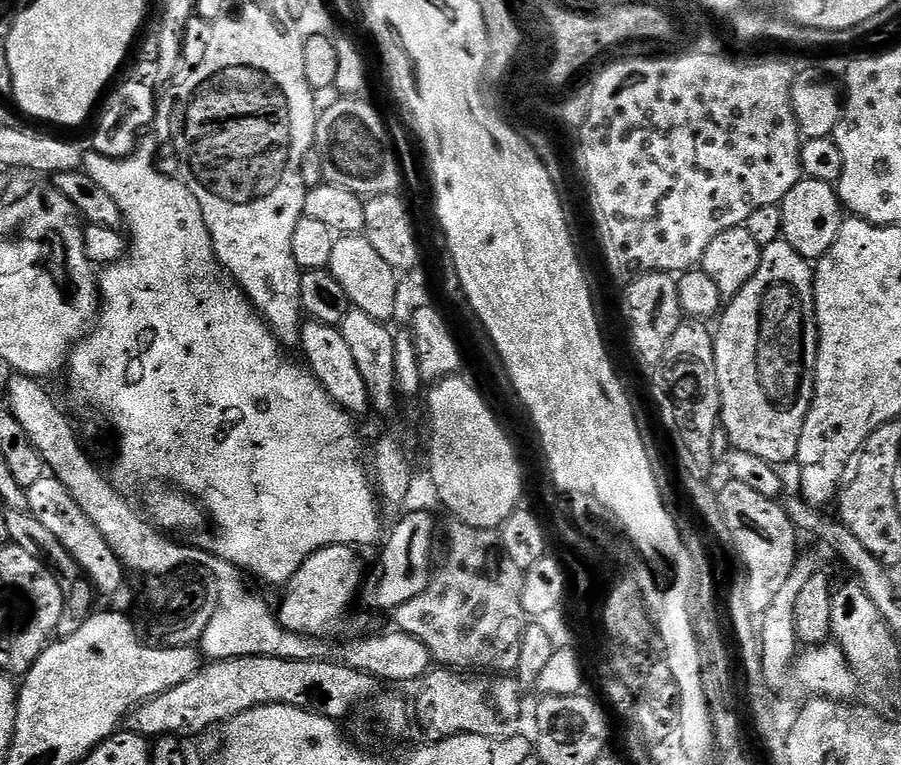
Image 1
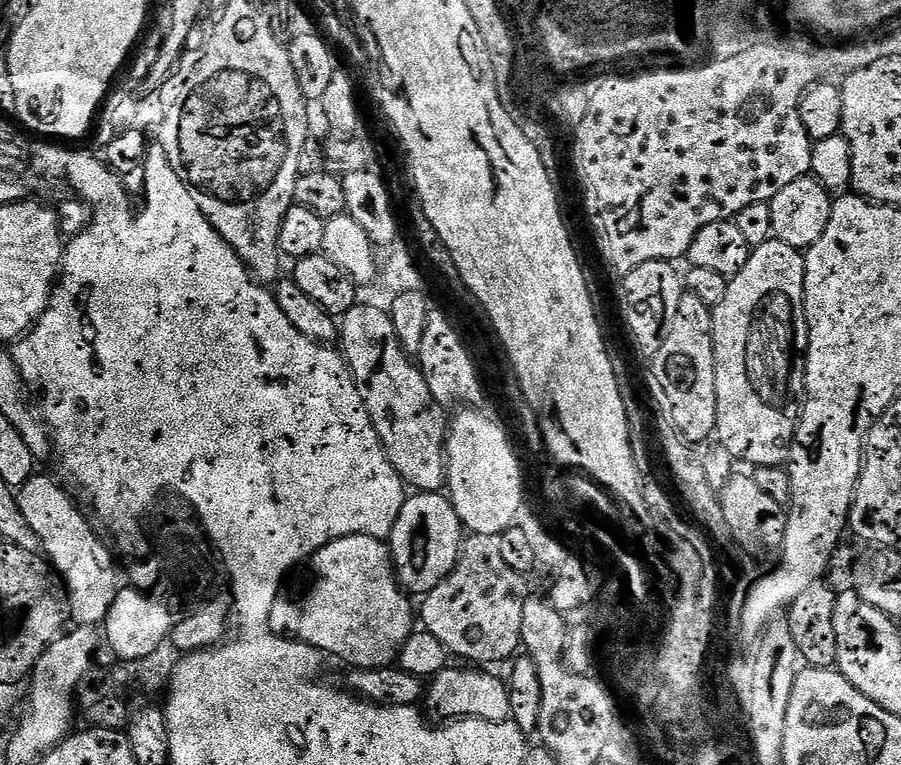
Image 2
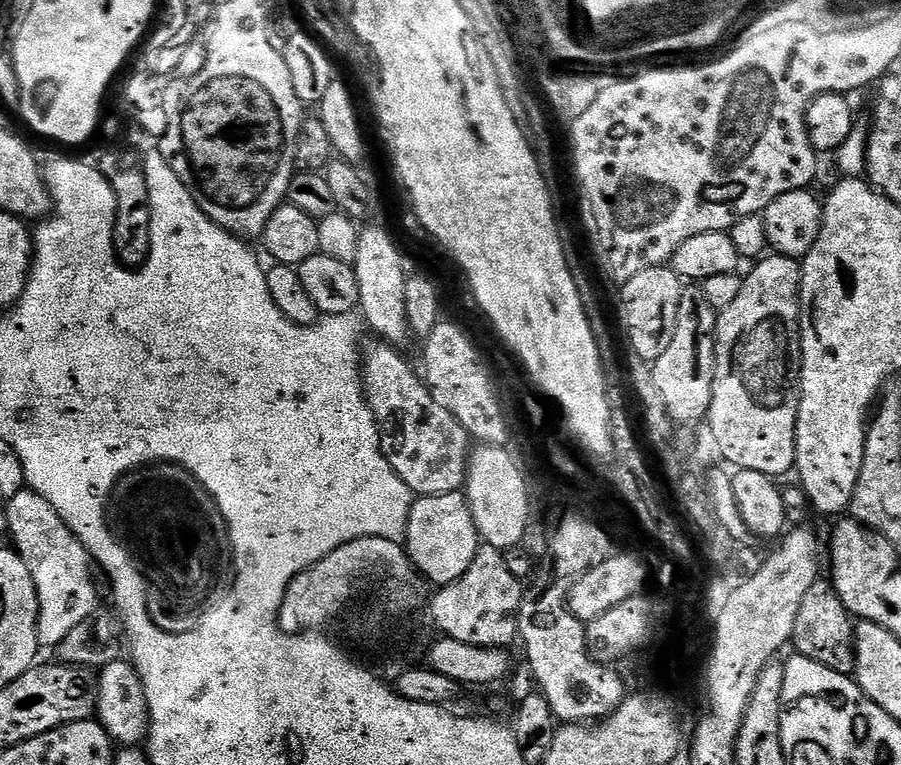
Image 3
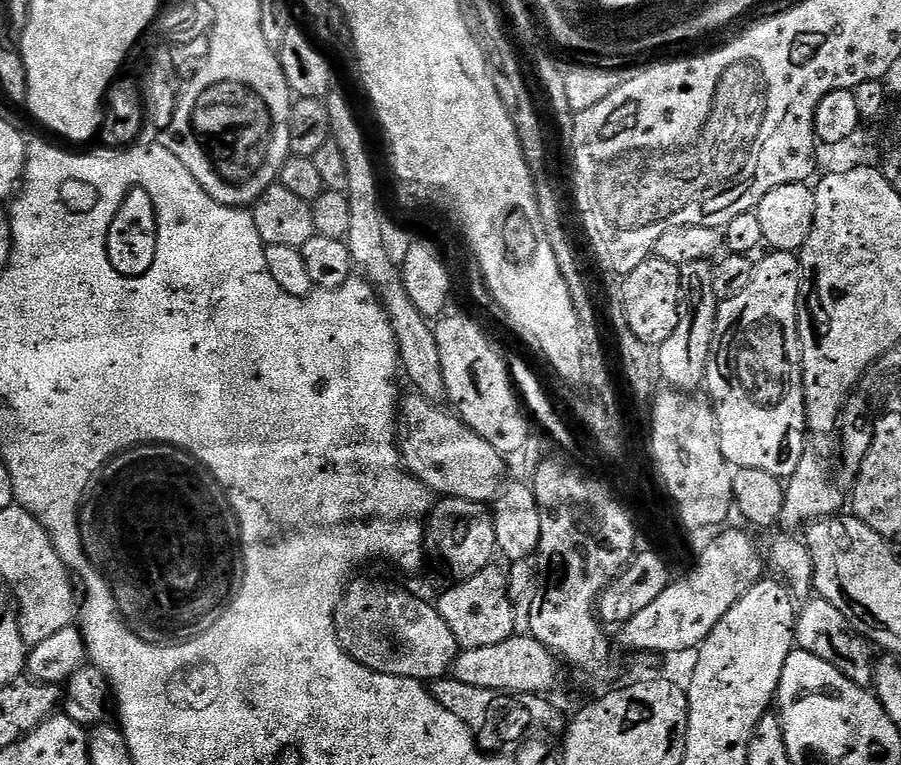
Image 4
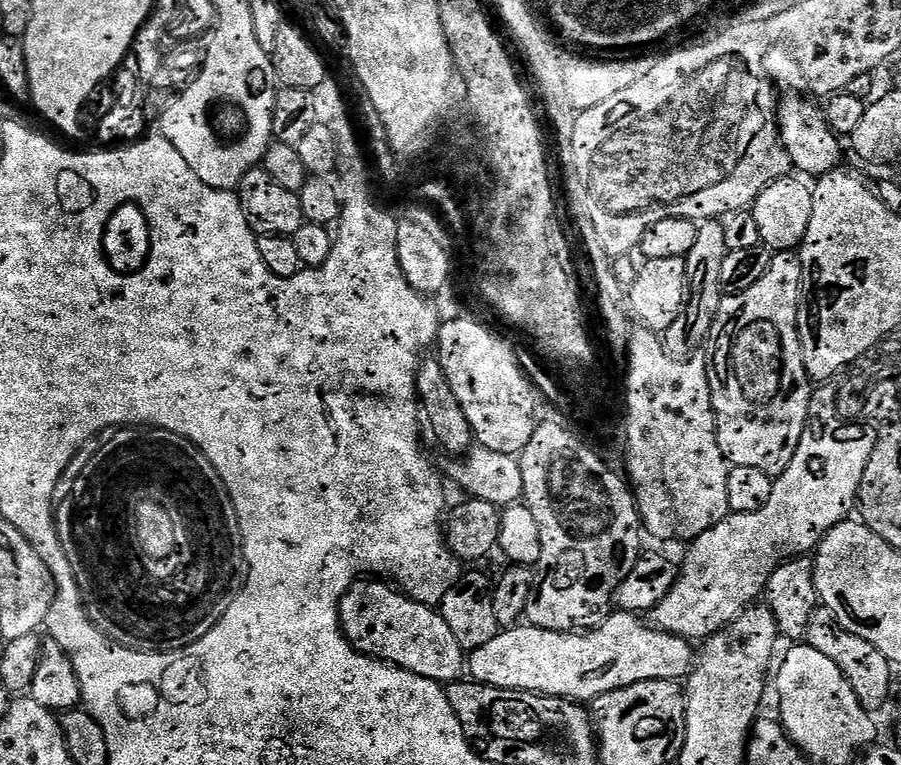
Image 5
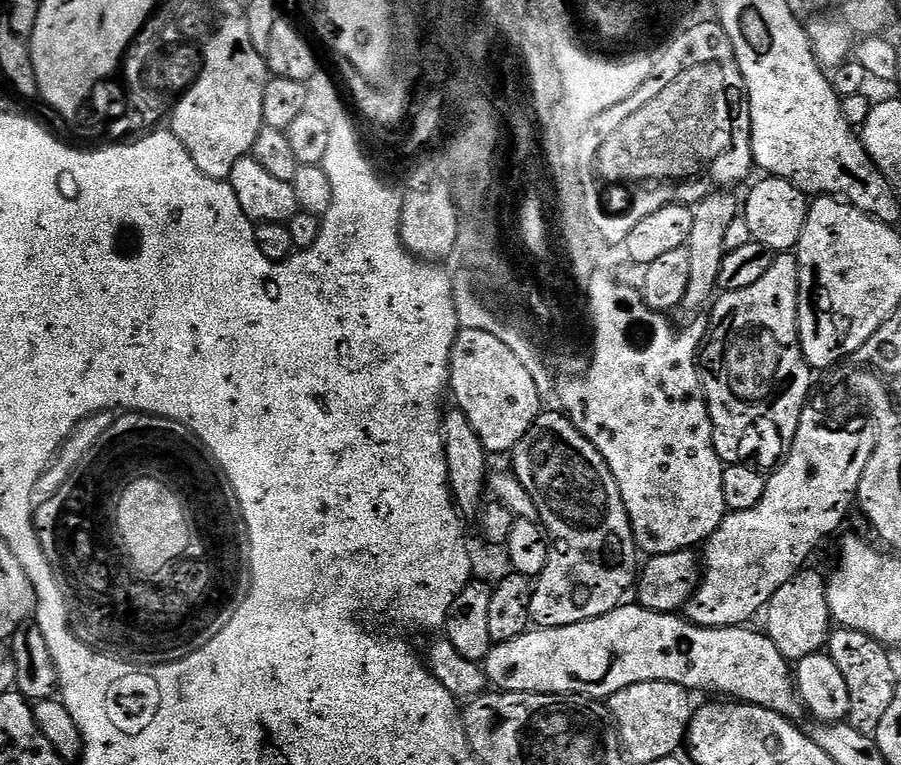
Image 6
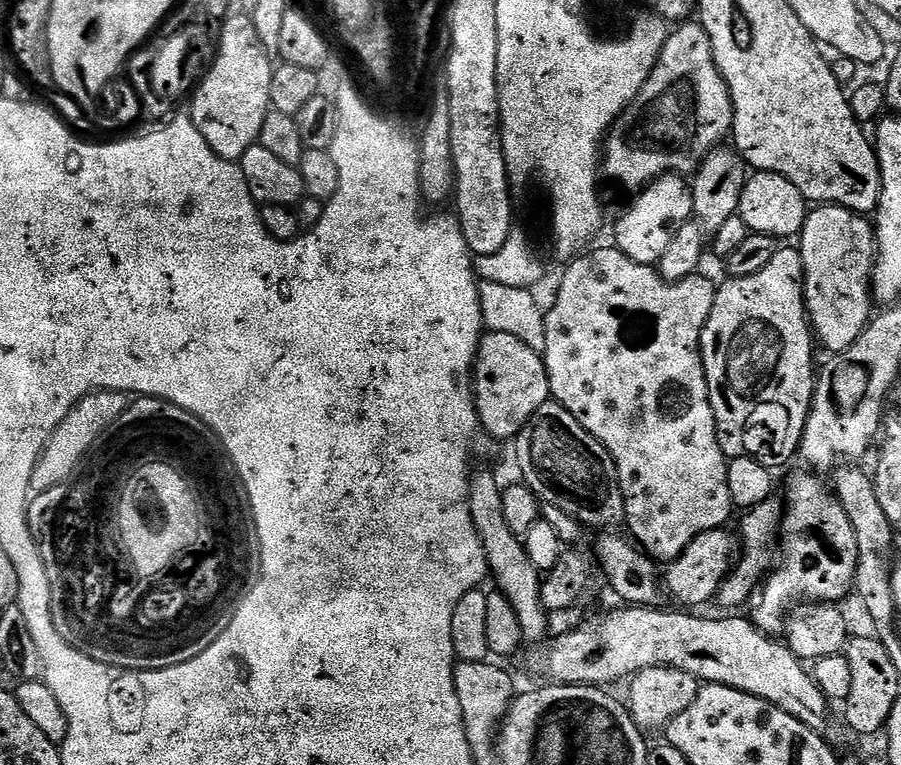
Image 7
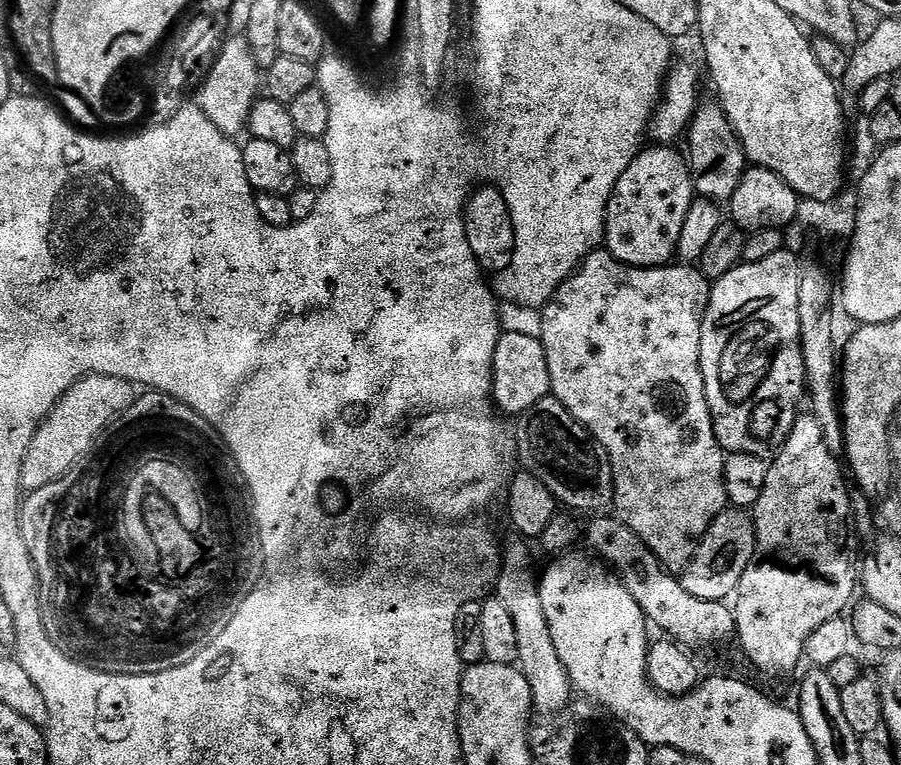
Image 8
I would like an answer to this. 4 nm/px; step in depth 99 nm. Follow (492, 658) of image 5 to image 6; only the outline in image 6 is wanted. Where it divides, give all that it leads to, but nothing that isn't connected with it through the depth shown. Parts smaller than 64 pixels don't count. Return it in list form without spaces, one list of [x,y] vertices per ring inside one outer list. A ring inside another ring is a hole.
[[[625,602],[602,618],[574,622],[574,626],[533,627],[518,638],[510,638],[510,642],[493,644],[482,667],[485,676],[502,692],[577,692],[607,698],[618,694],[618,690],[626,690],[626,686],[661,680],[681,684],[689,690],[713,688],[716,692],[725,692],[728,695],[725,697],[733,701],[772,708],[793,722],[800,722],[806,716],[793,665],[763,631],[755,632],[752,626],[707,628],[675,612],[655,612],[641,608],[636,602]]]

